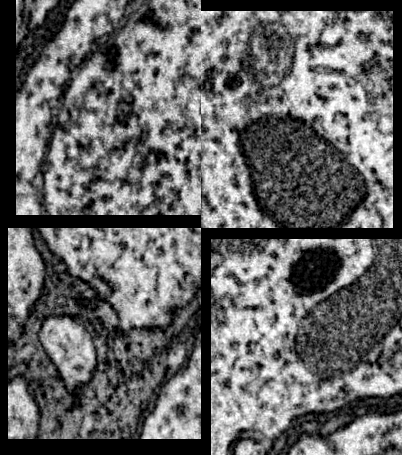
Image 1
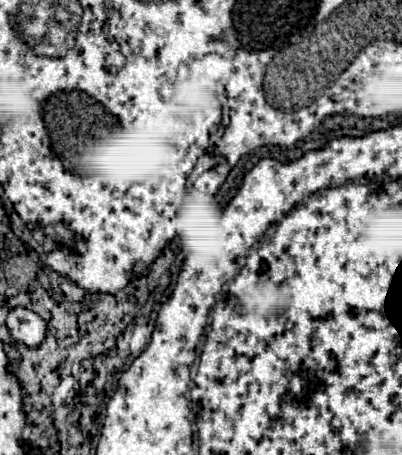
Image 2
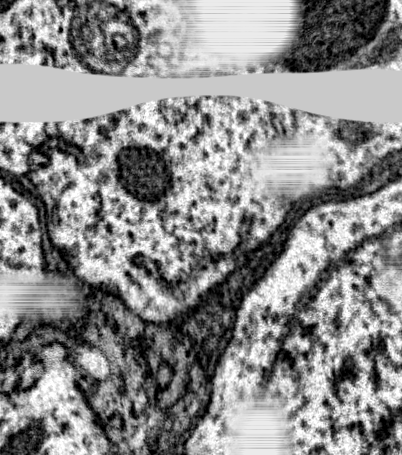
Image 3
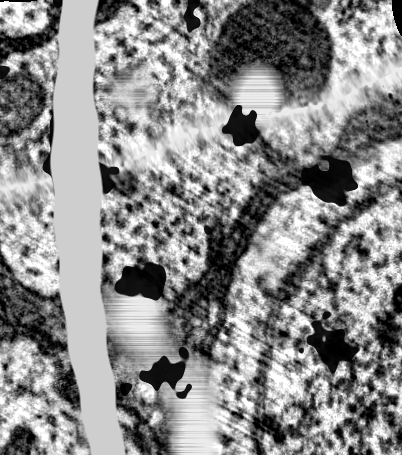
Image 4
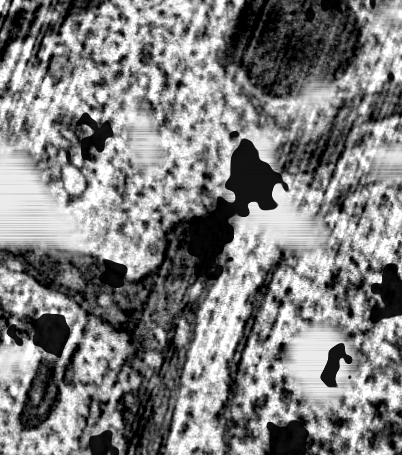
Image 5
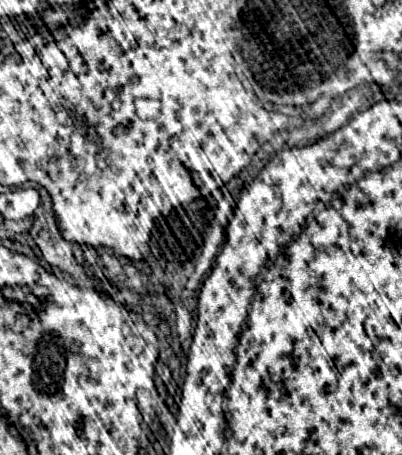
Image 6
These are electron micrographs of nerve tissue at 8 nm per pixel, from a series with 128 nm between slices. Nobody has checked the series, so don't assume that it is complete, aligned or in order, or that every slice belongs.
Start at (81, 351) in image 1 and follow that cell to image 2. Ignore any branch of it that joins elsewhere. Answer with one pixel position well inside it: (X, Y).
(29, 328)

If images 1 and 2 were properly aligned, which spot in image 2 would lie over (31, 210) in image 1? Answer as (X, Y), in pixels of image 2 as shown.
(186, 428)

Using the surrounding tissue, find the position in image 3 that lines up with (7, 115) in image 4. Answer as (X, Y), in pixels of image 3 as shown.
(92, 44)

